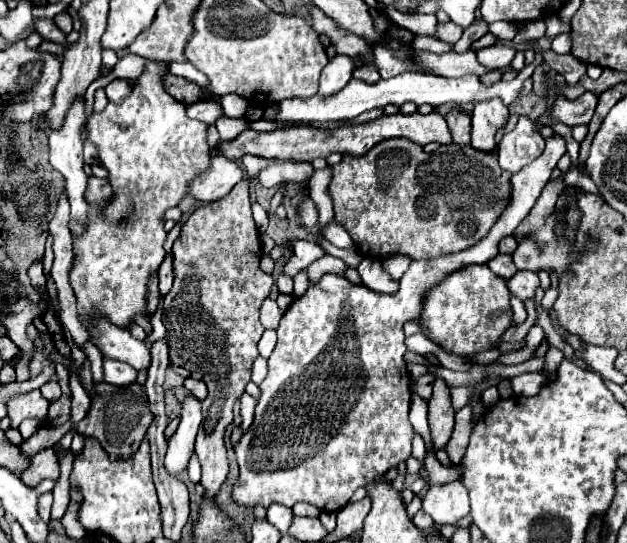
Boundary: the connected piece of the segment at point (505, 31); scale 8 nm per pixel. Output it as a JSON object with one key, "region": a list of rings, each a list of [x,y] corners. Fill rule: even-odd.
{"region":[[[505,21],[493,23],[493,25],[489,25],[489,29],[491,29],[491,33],[493,33],[495,37],[507,39],[507,41],[511,41],[511,39],[517,35],[517,27],[515,27],[513,23],[505,23]]]}

